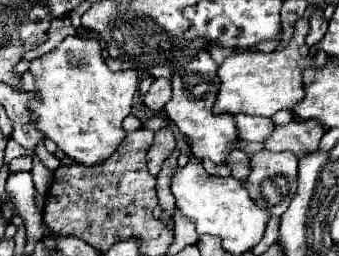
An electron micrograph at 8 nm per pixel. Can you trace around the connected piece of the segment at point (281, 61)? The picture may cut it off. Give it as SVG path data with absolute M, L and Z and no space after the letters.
M300 18L294 24L294 34L286 48L274 50L274 52L258 52L258 50L246 50L240 54L232 54L224 58L224 62L218 66L220 76L220 90L214 102L214 114L252 114L252 116L272 116L278 110L290 110L296 102L302 100L302 70L308 66L318 66L320 62L310 60L308 46L306 46L306 34L308 34L308 18Z

